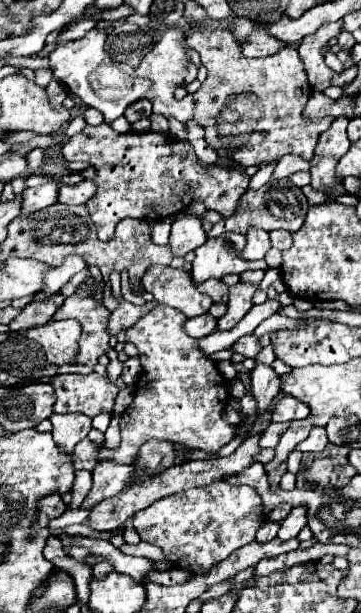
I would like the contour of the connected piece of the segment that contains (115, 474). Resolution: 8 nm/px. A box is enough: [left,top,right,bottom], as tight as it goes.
[81,462,133,510]

